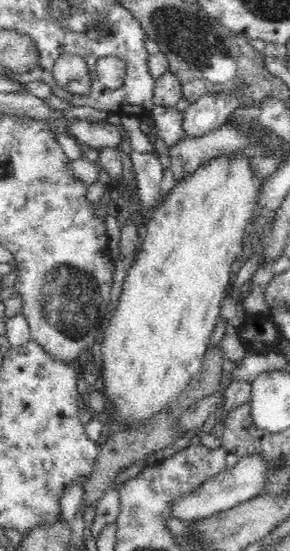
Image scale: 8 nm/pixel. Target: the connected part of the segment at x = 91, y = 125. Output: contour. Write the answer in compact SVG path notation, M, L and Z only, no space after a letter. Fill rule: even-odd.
M114 118L108 119L106 121L93 121L93 122L76 119L75 122L68 123L67 129L69 130L71 135L75 135L75 139L79 144L81 144L82 146L84 146L84 145L89 146L98 151L101 148L115 147L117 145L119 145L119 143L121 143L122 131L127 132L127 136L129 137L127 128L125 128L125 126L123 126L123 123L120 123L118 120L116 120Z

